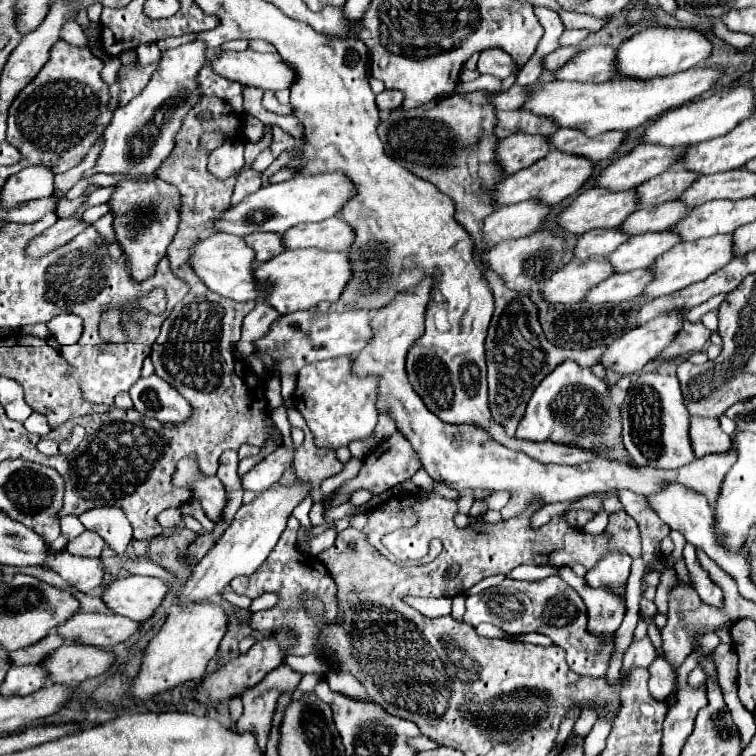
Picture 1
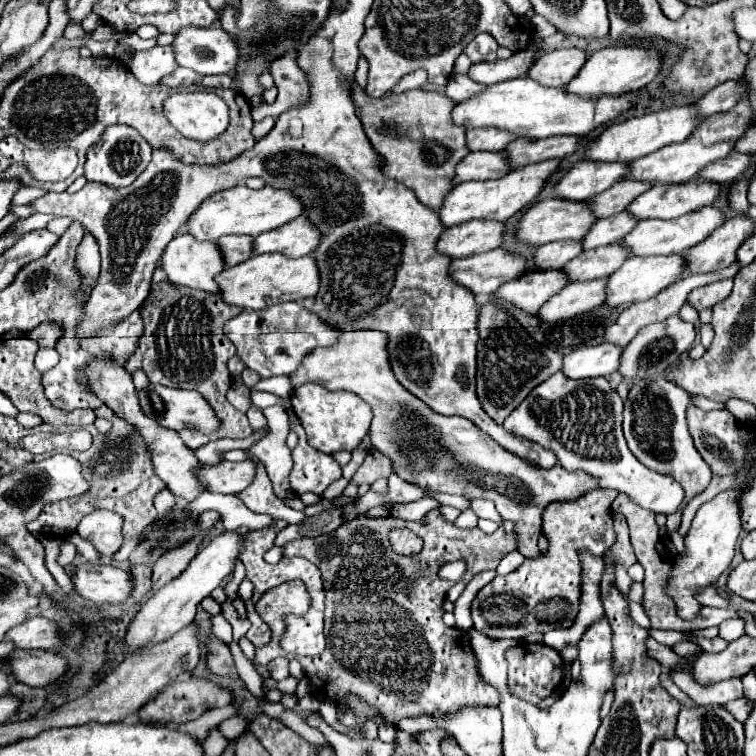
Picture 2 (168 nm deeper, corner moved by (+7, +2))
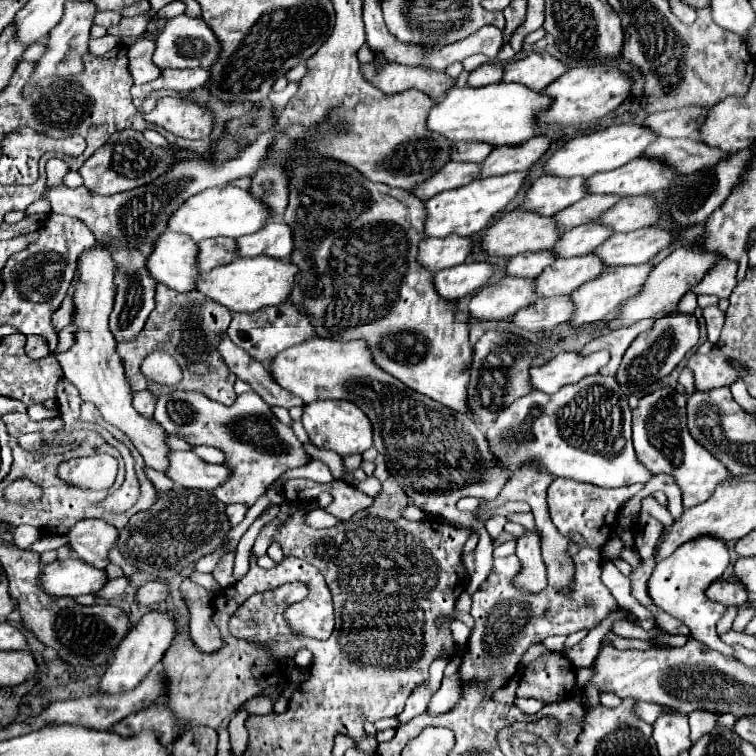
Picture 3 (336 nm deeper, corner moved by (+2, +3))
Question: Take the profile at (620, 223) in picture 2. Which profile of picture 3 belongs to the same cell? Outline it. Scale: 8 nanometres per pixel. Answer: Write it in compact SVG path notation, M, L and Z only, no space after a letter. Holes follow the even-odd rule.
M603 224L575 226L563 234L563 238L553 246L553 252L557 252L559 258L585 256L593 252L597 246L601 246L611 236L613 236L613 230Z

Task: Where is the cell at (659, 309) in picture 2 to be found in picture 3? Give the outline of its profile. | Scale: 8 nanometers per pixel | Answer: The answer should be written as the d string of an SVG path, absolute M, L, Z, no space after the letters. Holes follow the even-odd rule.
M647 318L647 320L639 320L631 326L625 326L625 328L617 328L617 330L611 330L611 332L605 332L601 334L599 338L591 340L589 344L585 344L585 348L581 350L581 354L591 354L591 352L597 352L597 350L609 350L611 354L611 360L609 364L601 370L603 374L615 374L619 364L621 364L621 358L625 354L625 350L629 348L629 344L645 330L649 330L653 326L657 318Z

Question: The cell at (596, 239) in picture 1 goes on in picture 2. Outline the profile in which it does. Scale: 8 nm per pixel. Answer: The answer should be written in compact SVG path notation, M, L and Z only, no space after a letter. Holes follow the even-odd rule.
M556 241L540 245L534 253L534 263L538 269L562 269L570 259L582 253L580 241Z

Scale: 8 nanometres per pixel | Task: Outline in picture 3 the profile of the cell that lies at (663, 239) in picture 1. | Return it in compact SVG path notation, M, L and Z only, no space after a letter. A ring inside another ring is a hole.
M597 254L577 256L577 258L559 258L555 260L541 276L537 276L535 292L541 298L561 296L577 290L581 284L597 278L605 270L605 262Z

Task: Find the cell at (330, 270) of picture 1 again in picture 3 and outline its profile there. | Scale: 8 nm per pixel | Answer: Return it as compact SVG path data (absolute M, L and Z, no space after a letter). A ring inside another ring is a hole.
M269 256L261 258L237 258L231 264L213 268L201 274L197 290L201 290L211 300L217 300L231 312L257 312L265 306L277 306L289 300L299 268L289 260L277 260Z

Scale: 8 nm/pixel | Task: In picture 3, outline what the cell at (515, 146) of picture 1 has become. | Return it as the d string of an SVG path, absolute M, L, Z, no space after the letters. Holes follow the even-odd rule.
M449 162L449 164L445 164L445 168L441 168L437 174L433 174L425 184L421 184L421 188L413 188L411 192L419 198L431 198L443 190L465 186L479 174L481 174L481 164Z

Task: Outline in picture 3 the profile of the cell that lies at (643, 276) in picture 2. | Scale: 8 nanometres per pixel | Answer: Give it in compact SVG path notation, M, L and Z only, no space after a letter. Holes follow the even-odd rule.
M651 262L645 264L637 264L637 266L609 266L603 270L601 276L597 276L597 280L591 280L589 284L583 284L581 288L577 288L577 292L571 294L573 302L577 304L577 312L571 320L573 326L581 326L581 324L589 324L589 322L597 322L597 320L605 320L605 316L619 308L625 300L637 296L649 276L649 272L653 270Z

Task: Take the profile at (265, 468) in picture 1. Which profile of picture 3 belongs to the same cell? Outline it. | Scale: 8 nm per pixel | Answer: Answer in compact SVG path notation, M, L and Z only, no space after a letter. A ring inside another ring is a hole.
M171 452L167 476L185 486L213 492L231 478L231 468L227 464L209 464L201 460L195 452Z

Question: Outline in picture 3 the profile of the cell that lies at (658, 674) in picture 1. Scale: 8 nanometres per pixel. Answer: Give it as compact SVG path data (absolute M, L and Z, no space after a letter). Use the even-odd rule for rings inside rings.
M695 710L688 715L690 725L690 738L693 744L705 734L713 731L719 714L707 712L707 710Z

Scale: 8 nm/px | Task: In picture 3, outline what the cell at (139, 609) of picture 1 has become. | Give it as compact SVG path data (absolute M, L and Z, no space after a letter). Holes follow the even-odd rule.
M57 560L45 566L43 590L51 596L81 596L97 594L107 584L107 572L85 564L83 560Z

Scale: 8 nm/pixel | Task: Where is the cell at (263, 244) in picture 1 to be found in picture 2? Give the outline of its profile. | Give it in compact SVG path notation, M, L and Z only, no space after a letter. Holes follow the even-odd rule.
M228 235L216 241L226 267L238 265L252 257L252 237L248 235Z

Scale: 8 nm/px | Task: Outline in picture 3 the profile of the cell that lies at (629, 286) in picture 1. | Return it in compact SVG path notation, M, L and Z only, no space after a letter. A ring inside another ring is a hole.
M551 296L551 298L541 298L535 304L523 308L513 316L513 324L531 330L531 332L543 332L543 330L553 330L557 324L569 322L575 314L577 306L573 304L571 296Z

